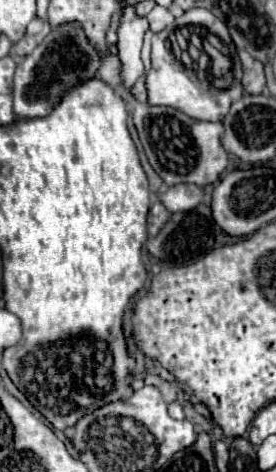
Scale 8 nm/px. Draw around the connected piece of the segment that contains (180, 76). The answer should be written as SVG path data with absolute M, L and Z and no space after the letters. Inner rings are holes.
M172 26L154 34L152 38L152 68L146 74L146 90L148 90L148 104L156 104L156 106L170 106L170 108L178 108L180 112L186 112L190 118L196 120L212 120L212 122L220 122L226 112L230 110L230 106L240 100L242 96L242 64L240 58L236 54L234 42L230 38L230 50L226 54L224 50L224 58L222 58L222 88L214 88L214 84L210 84L208 88L200 86L200 82L196 80L194 72L190 74L188 68L184 68L184 64L174 58L172 48L170 48L170 34L172 34ZM230 68L230 70L226 70ZM206 90L206 92L202 92Z

